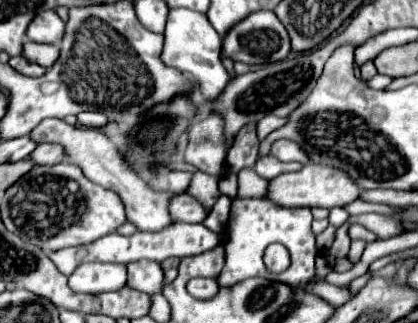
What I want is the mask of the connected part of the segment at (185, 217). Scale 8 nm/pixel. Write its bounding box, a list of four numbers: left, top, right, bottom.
[168,193,208,223]

